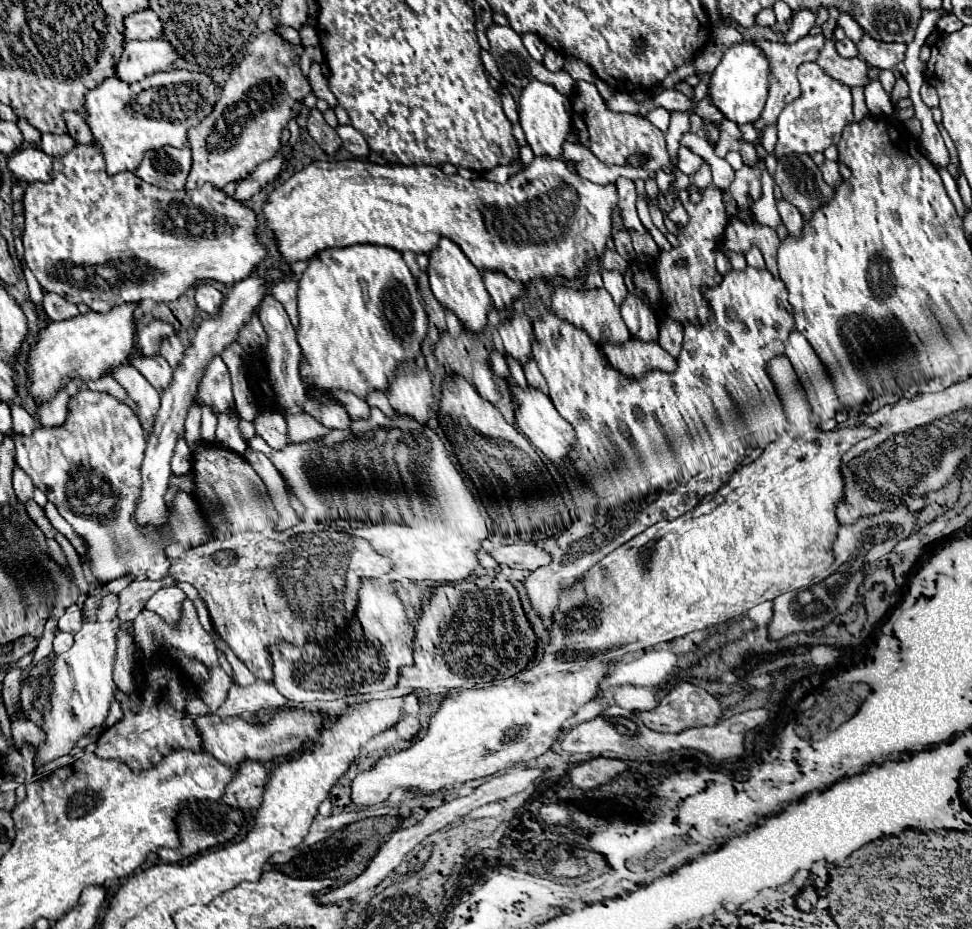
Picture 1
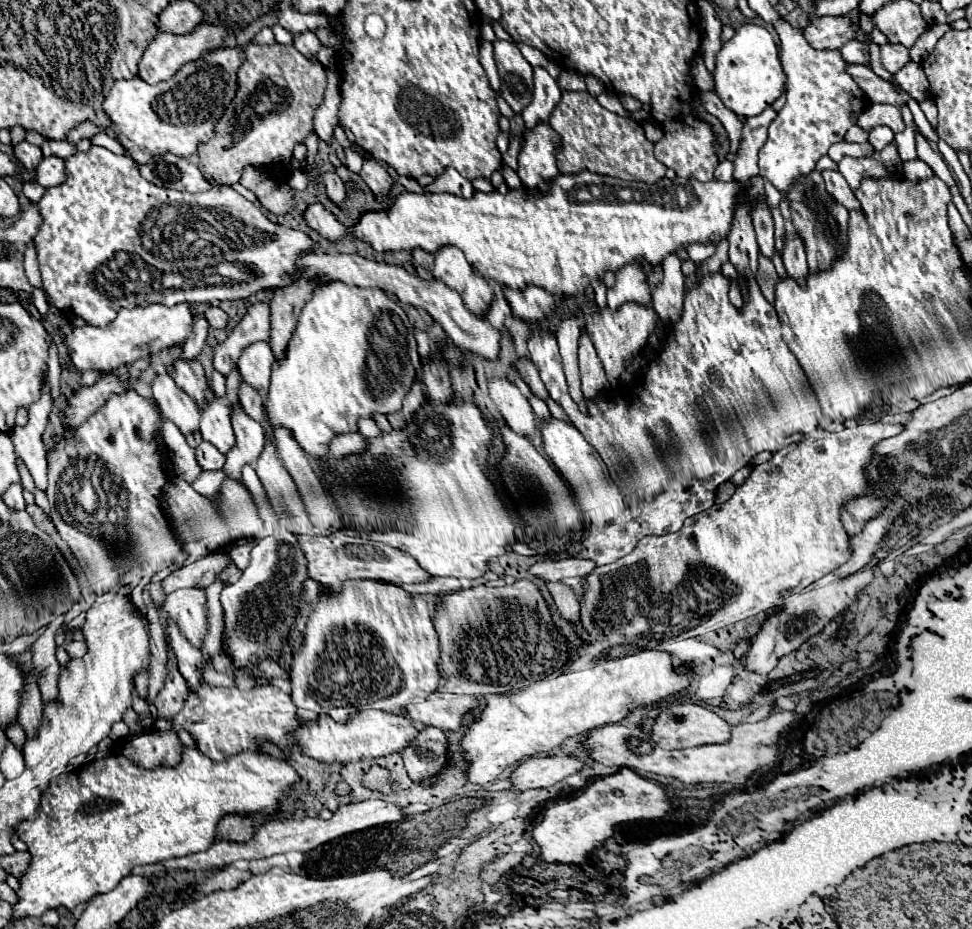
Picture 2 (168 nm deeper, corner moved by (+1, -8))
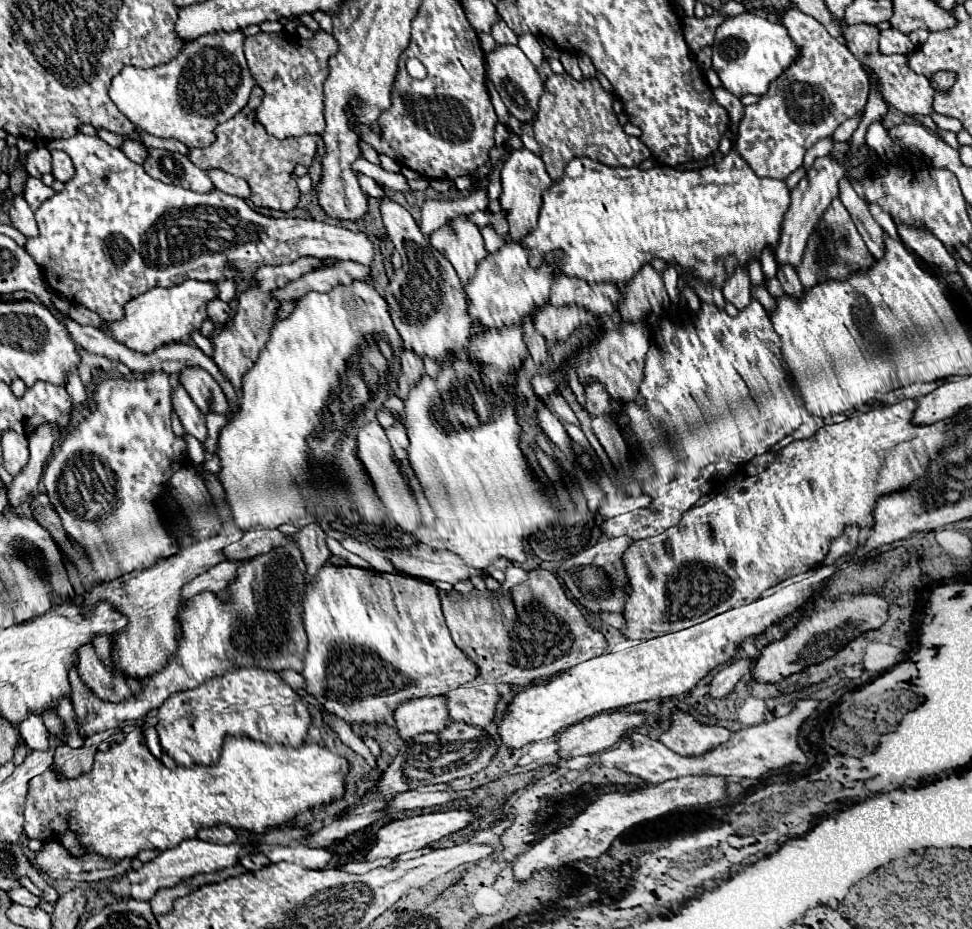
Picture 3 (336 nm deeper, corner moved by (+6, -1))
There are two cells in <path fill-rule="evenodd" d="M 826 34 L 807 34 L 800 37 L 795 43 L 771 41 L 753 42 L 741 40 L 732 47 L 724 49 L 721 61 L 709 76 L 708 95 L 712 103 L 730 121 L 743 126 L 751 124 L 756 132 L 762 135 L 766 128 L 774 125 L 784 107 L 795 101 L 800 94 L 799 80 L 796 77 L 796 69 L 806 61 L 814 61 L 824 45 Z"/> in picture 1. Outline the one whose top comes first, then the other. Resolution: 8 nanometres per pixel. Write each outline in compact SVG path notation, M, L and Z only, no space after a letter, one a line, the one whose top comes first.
M819 33L819 35L807 34L805 37L800 37L795 43L779 42L776 43L771 41L760 41L756 42L757 46L766 53L766 57L769 58L769 64L771 73L769 76L769 92L767 102L761 111L759 117L752 121L751 125L756 129L756 132L762 135L766 132L766 128L770 125L774 125L783 111L784 107L789 105L792 101L795 101L800 94L799 80L796 77L796 69L806 61L814 61L820 52L822 52L824 45L826 45L826 34Z
M741 40L732 47L724 49L721 61L709 76L708 95L712 103L730 121L743 126L751 124L759 117L765 106L769 92L769 76L771 68L766 53L757 46L756 42Z

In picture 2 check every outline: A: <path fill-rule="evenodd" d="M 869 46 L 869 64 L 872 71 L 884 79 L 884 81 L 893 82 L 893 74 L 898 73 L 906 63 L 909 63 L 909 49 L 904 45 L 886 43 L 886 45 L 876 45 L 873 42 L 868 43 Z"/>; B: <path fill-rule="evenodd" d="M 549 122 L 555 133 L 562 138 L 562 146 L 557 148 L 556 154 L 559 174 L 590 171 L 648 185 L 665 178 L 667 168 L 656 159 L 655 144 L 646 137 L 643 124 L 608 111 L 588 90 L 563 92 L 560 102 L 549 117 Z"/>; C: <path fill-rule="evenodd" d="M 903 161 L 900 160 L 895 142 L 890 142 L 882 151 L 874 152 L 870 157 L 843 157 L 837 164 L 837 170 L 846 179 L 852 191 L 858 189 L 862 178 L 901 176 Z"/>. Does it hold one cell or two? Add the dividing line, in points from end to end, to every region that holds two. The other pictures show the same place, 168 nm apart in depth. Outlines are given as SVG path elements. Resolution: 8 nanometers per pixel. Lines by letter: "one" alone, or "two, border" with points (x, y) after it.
A: two, border (879, 47), (880, 62), (892, 74)
B: one
C: one

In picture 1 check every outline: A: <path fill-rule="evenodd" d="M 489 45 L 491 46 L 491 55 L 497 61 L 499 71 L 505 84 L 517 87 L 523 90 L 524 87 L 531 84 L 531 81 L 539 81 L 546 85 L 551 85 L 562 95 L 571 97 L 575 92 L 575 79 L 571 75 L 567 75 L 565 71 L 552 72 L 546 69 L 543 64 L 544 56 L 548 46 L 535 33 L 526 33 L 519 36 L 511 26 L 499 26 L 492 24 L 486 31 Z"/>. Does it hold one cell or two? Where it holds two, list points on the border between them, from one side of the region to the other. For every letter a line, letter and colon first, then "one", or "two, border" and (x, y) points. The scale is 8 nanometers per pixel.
A: two, border (522, 36), (522, 45), (541, 64)

